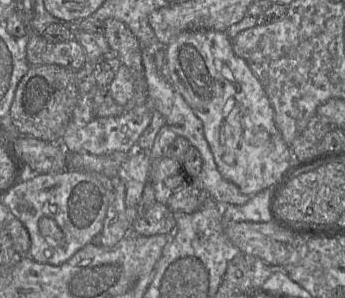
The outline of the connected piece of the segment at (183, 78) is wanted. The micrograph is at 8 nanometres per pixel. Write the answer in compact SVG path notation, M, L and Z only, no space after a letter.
M185 31L165 50L169 81L202 121L204 136L223 178L247 195L276 186L295 160L276 126L274 109L263 86L247 62L234 53L226 32Z

